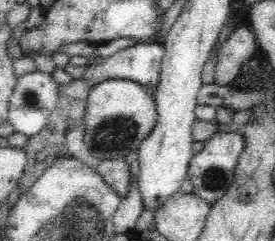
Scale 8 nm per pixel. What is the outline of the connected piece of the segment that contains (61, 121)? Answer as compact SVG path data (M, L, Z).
M71 79L67 84L60 85L58 81L56 81L58 85L58 99L53 112L51 112L51 116L47 121L47 124L43 127L41 132L34 134L29 137L29 141L24 146L26 155L27 155L27 164L24 166L25 171L23 172L23 176L18 183L19 188L21 189L21 194L27 192L33 184L43 175L46 169L49 169L49 166L53 164L53 160L57 160L57 158L61 158L61 156L66 156L66 144L65 144L65 132L67 130L71 130L71 128L75 128L75 126L79 126L79 124L84 124L84 116L85 116L85 102L87 102L87 96L89 96L89 92L91 92L91 88L93 85L89 83L89 81L85 79Z

